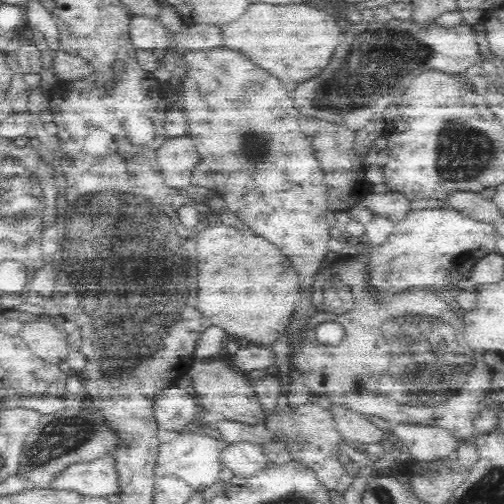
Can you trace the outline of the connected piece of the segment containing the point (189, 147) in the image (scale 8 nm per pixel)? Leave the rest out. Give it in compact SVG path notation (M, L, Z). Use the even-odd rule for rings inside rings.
M188 136L169 137L157 150L158 167L164 186L184 191L191 184L192 168L198 162L198 151Z

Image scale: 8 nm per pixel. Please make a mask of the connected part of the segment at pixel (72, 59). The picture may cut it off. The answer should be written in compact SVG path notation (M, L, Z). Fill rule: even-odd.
M62 49L52 52L50 60L50 74L59 81L82 81L92 74L91 66L82 57L65 53Z

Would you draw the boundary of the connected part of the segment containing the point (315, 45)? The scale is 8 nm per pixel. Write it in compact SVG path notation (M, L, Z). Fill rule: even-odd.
M304 4L248 5L242 18L219 26L219 31L222 49L244 54L256 68L266 70L278 78L286 90L304 78L316 76L328 64L334 48L342 38L332 16L328 16L324 10L316 10Z

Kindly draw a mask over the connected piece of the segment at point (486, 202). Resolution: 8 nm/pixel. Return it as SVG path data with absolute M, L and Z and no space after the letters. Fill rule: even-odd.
M458 191L454 194L448 194L444 198L444 207L463 211L473 218L487 220L488 222L497 222L502 217L493 200L484 198L480 193Z

